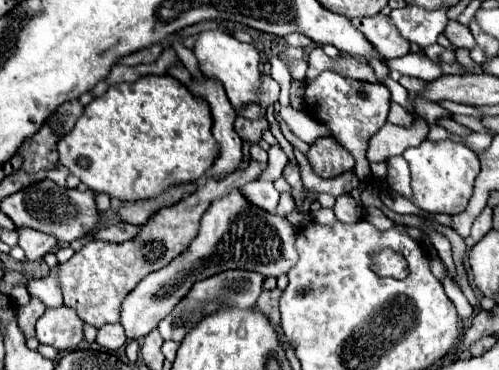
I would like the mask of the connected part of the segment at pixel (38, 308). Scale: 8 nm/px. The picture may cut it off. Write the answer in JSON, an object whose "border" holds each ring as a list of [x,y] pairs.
{"border":[[[32,296],[24,308],[18,308],[18,322],[26,338],[34,338],[34,322],[44,314],[44,310],[46,306],[36,296]]]}

